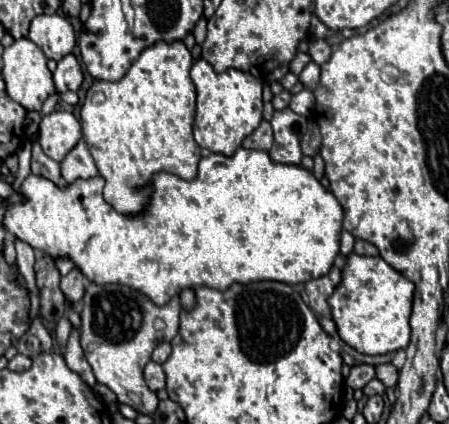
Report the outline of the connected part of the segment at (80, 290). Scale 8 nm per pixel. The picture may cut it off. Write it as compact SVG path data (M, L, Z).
M73 268L67 276L61 276L61 290L69 302L77 302L85 294L85 276L79 268Z

